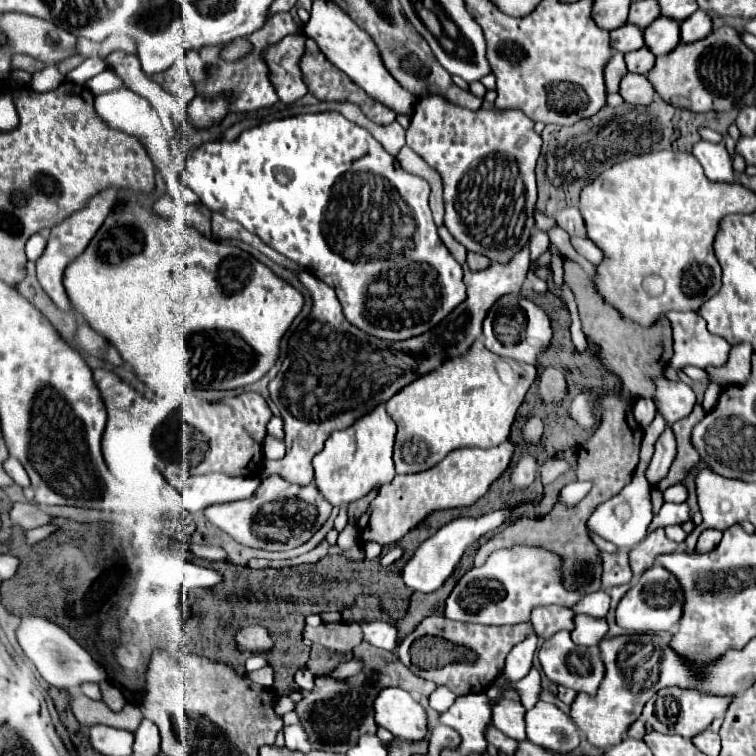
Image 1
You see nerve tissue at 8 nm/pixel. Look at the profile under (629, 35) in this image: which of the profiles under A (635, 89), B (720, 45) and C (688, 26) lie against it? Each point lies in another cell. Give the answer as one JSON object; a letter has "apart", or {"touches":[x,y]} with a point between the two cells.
{"A":"apart","B":"apart","C":"apart"}

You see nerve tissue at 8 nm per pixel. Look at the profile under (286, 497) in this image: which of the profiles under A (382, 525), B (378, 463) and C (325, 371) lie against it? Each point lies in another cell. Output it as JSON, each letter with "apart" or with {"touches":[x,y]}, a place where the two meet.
{"A":"apart","B":{"touches":[322,493]},"C":{"touches":[287,479]}}

